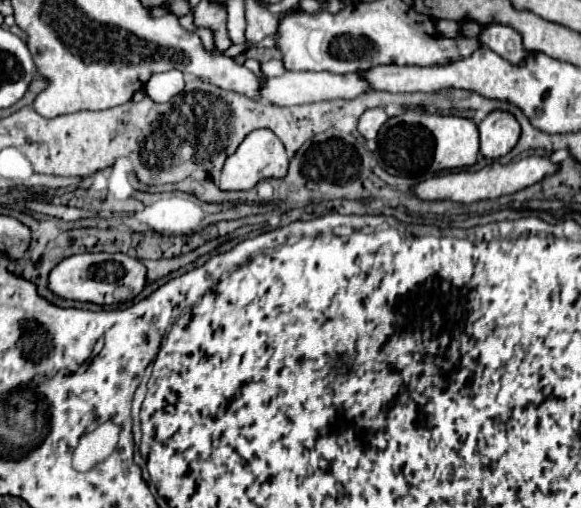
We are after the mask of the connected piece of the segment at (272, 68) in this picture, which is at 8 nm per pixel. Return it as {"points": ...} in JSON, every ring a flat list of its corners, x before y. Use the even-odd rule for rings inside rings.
{"points":[[267,61,267,63,263,63,261,65,261,69,263,69,263,73,267,75,267,77,277,77,277,75,283,75,287,69,285,69,285,65,281,63,281,61]]}

